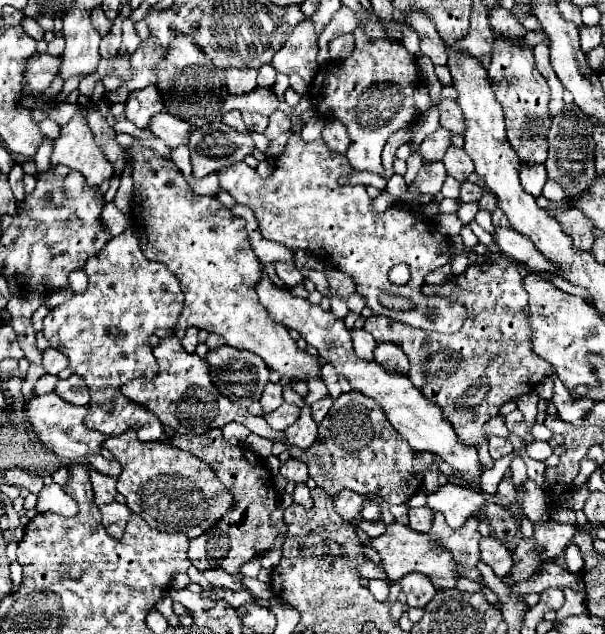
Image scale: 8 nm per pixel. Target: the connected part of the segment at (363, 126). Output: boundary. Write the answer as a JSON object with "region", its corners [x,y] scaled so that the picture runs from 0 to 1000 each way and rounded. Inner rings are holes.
{"region":[[[592,41],[582,54],[588,63],[585,82],[565,98],[536,107],[529,104],[512,132],[512,158],[532,183],[549,183],[575,202],[575,215],[582,221],[575,233],[575,256],[582,265],[635,278],[628,243],[641,215],[671,202],[691,183],[681,155],[691,132],[688,88],[648,60],[608,63],[598,41]]]}

